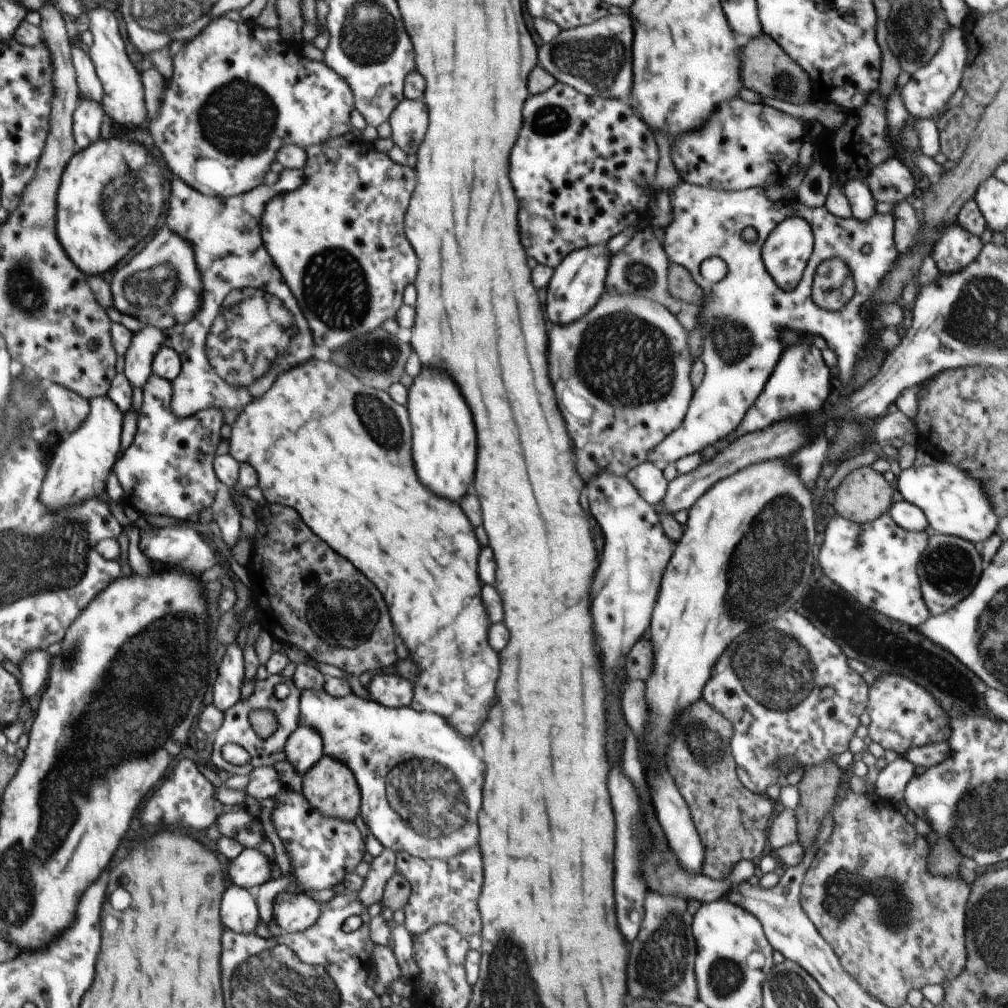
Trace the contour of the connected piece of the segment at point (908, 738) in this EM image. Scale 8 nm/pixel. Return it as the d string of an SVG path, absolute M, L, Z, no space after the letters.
M876 674L875 682L869 686L866 712L870 715L870 740L878 742L884 750L894 750L902 757L908 749L941 743L947 741L951 735L950 715L941 707L931 691L922 688L913 680L902 675Z

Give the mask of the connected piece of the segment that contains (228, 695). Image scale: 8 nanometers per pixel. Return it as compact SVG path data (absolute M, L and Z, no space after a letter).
M236 642L228 645L225 656L218 667L218 680L211 693L212 704L222 712L240 700L240 688L244 684L244 658L242 649Z

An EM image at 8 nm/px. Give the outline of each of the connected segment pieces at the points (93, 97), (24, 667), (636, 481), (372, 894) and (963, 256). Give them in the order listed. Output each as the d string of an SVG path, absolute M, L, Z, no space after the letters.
M74 44L72 46L71 57L77 71L77 85L80 87L80 96L87 101L101 104L105 91L101 79L98 78L97 70L94 70L95 66L92 66L91 58L88 58L82 52L82 49L75 47Z
M33 651L25 657L18 668L22 673L23 691L29 699L46 687L49 670L52 668L52 656L46 651Z
M646 461L632 470L629 470L626 478L636 488L638 494L652 506L658 507L667 491L667 484L664 474L652 461Z
M384 849L382 853L374 857L370 864L369 872L364 877L364 884L359 890L359 899L367 906L375 902L381 902L388 879L396 873L395 860L398 852L392 849Z
M956 222L944 229L933 246L931 257L942 275L951 275L968 267L983 246L980 237L966 232Z

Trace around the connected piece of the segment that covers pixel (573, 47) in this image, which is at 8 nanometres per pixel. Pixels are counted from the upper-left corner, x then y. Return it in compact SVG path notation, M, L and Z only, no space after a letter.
M625 11L621 15L609 14L592 24L561 30L560 34L554 40L540 46L540 50L538 50L538 64L542 65L554 76L558 83L574 87L588 96L599 94L600 96L607 96L610 99L627 101L633 89L632 34L634 32L632 32L632 22L628 18L628 11Z

